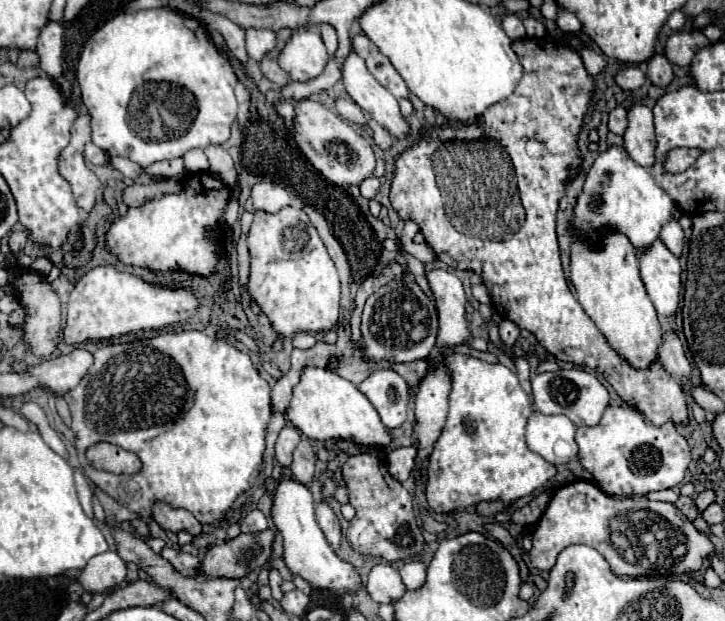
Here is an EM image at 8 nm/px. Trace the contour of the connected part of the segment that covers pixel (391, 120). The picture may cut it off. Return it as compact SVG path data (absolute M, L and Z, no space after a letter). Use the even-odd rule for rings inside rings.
M349 51L349 55L345 57L341 77L351 99L363 111L367 111L379 125L383 125L395 137L403 137L407 133L409 125L399 113L397 99L375 81L365 61L355 51Z

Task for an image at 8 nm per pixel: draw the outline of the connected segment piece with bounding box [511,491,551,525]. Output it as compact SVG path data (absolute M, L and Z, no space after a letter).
M545 491L545 493L541 493L541 495L537 495L531 503L527 503L525 507L521 507L521 509L517 509L515 513L513 513L513 523L521 523L521 525L533 525L533 523L537 523L539 521L539 517L543 515L543 511L547 509L547 503L549 503L549 493Z

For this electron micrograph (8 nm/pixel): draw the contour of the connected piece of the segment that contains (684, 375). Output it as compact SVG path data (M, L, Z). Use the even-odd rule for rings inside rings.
M673 331L663 333L663 341L659 345L659 361L671 375L679 377L681 383L687 383L687 379L691 377L691 365L685 357L679 337Z

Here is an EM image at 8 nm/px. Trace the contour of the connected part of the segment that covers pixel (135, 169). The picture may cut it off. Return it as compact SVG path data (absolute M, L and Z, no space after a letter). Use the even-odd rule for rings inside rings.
M109 157L109 165L121 171L127 179L137 179L143 173L143 169L137 163L133 163L131 159L123 159L123 157Z

